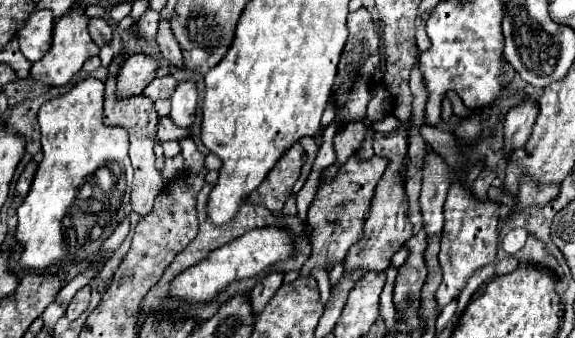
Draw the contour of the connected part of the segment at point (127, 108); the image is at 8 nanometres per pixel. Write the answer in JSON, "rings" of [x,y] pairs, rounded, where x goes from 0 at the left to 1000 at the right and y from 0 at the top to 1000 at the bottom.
{"rings":[[[200,175],[190,192],[190,234],[183,246],[183,346],[179,346],[179,358],[186,376],[210,376],[210,382],[221,382],[221,393],[224,393],[224,417],[228,417],[224,464],[228,464],[228,482],[235,500],[235,536],[231,536],[231,565],[228,565],[228,618],[231,618],[231,630],[249,642],[266,618],[266,595],[283,559],[280,518],[270,500],[270,453],[266,453],[270,423],[263,417],[263,388],[270,388],[277,340],[266,322],[266,299],[256,287],[235,281],[235,287],[221,287],[214,299],[200,293],[200,222],[207,210],[207,186],[210,180]]]}

